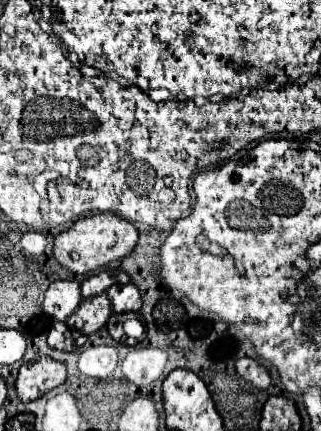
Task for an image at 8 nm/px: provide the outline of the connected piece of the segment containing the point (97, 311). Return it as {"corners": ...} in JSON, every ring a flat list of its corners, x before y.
{"corners":[[101,293,97,297,83,299,81,305,75,309,75,313,67,317,65,323,73,331,93,335,95,331,105,327,109,315,111,315,111,301,109,301,107,293]]}

